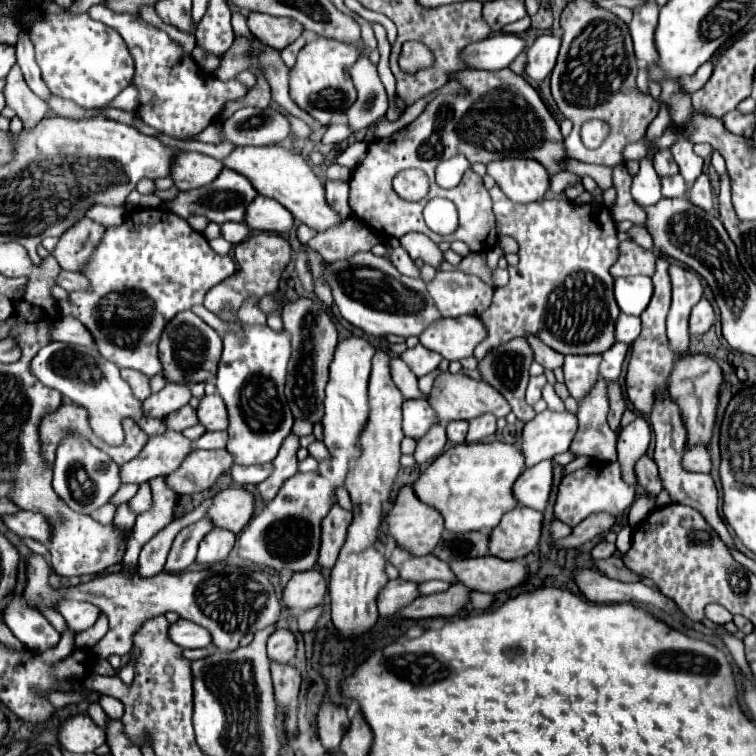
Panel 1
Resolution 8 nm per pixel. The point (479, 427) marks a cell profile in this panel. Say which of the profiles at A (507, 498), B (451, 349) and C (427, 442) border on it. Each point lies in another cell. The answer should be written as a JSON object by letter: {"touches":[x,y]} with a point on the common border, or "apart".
{"A":{"touches":[477,442]},"B":"apart","C":"apart"}

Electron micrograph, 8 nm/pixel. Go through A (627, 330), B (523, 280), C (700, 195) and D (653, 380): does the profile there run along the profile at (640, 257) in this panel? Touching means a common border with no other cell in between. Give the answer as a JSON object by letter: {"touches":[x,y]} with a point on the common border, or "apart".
{"A":"apart","B":{"touches":[614,262]},"C":"apart","D":{"touches":[654,267]}}

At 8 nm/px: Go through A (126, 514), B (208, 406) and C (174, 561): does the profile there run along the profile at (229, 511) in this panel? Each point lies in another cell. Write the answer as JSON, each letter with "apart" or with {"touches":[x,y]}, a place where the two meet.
{"A":"apart","B":"apart","C":{"touches":[210,519]}}

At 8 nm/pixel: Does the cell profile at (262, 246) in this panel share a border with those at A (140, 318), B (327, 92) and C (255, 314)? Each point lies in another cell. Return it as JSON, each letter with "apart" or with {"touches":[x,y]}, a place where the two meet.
{"A":{"touches":[217,284]},"B":"apart","C":{"touches":[246,300]}}

